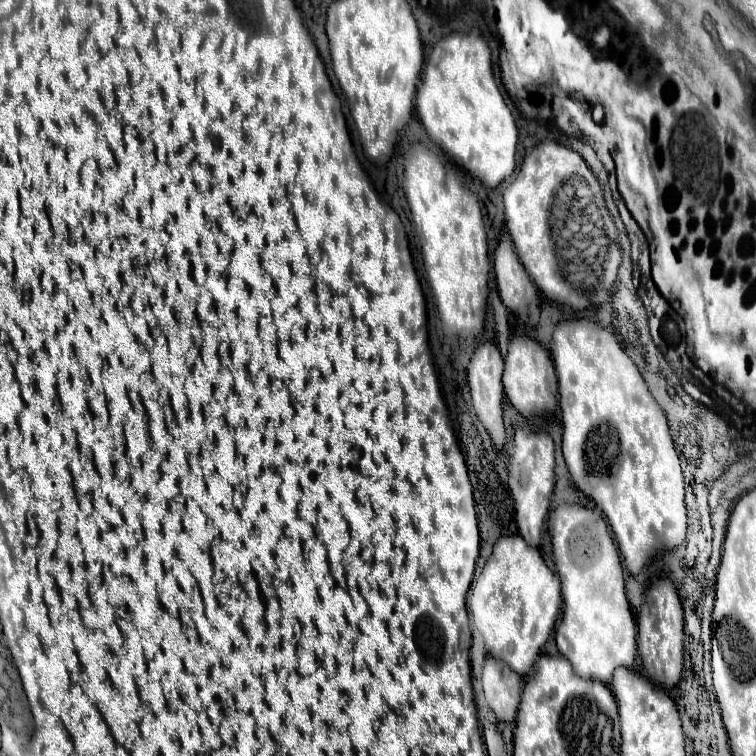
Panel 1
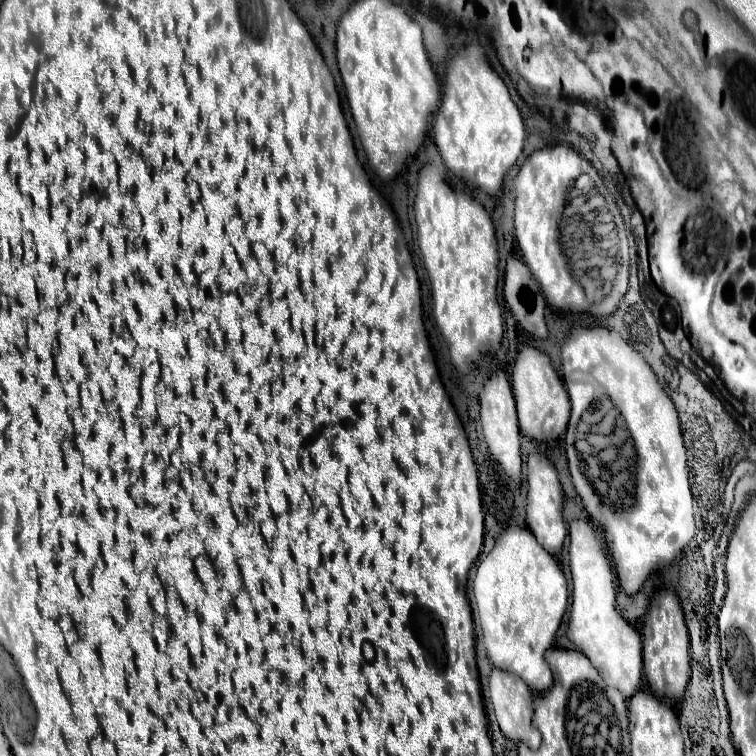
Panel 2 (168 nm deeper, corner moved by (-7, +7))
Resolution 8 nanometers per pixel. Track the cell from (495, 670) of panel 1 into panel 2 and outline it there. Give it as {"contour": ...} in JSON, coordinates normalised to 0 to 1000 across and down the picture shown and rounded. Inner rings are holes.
{"contour":[[[652,882],[647,896],[649,927],[665,972],[676,980],[700,983],[710,991],[716,985],[716,972],[705,967],[705,933],[702,914],[692,898],[681,898],[673,888]]]}

